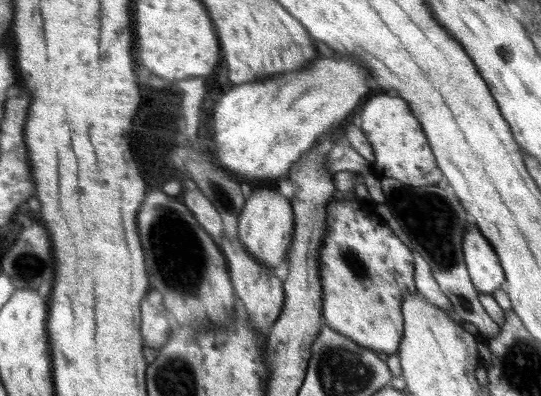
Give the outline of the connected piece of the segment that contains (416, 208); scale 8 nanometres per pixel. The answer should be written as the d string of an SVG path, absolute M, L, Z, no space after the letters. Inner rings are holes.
M393 177L382 178L381 186L385 203L394 219L406 232L415 252L430 266L430 271L440 291L452 302L454 313L460 315L463 322L473 323L485 339L489 340L498 335L500 326L483 309L478 299L480 293L474 288L468 274L463 256L462 237L466 231L466 225L470 224L467 212L452 189L450 187L440 189L437 185L412 187ZM436 195L450 195L450 205L456 205L456 211L450 207L444 207L442 205L444 201L434 201Z

